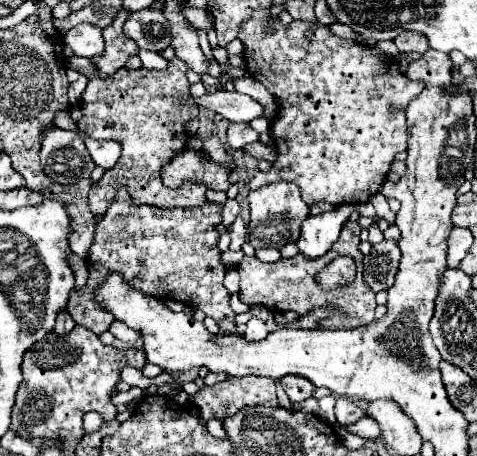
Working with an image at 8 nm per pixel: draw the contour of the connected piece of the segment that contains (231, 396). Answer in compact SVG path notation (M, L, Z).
M228 376L224 382L212 388L200 388L190 400L200 410L202 424L206 424L210 418L226 420L246 406L278 406L274 380L260 376Z

